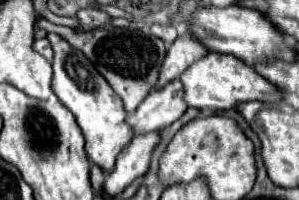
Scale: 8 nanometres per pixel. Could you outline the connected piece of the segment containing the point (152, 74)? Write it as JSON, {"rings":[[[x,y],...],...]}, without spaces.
{"rings":[[[38,17],[36,27],[44,29],[46,33],[58,33],[66,41],[70,41],[70,45],[80,49],[92,61],[92,65],[98,69],[98,73],[110,83],[110,87],[116,91],[116,95],[122,99],[126,113],[132,113],[144,101],[144,97],[152,91],[154,81],[158,79],[158,69],[160,69],[164,55],[166,55],[164,41],[160,41],[158,37],[154,37],[146,29],[128,31],[128,29],[116,27],[116,29],[74,31],[70,27],[54,25],[42,17]]]}

